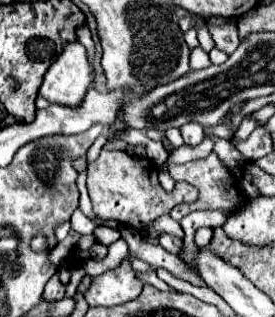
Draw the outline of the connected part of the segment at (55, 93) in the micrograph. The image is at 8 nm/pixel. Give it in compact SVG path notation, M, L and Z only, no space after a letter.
M71 41L63 47L63 53L47 69L39 95L59 105L79 105L91 85L91 65L87 51L79 41Z

